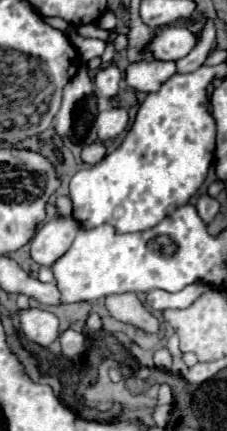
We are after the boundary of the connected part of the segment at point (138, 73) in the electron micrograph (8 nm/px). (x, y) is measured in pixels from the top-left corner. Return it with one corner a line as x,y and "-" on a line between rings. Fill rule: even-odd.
137,60
125,70
125,84
139,92
155,92
175,74
175,62
163,60

